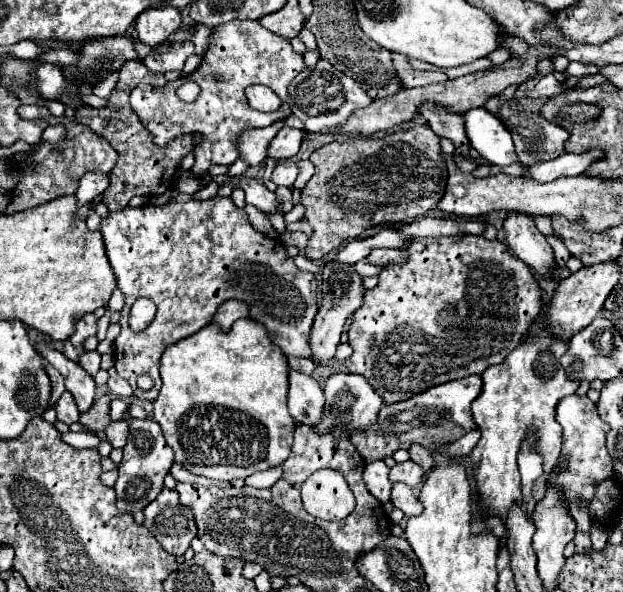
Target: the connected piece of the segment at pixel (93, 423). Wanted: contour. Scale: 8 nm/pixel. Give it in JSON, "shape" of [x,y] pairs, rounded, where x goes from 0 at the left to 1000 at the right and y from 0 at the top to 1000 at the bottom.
{"shape":[[[175,666],[156,672],[152,682],[146,686],[146,693],[136,696],[136,699],[130,699],[127,713],[130,713],[136,723],[143,723],[146,730],[165,730],[165,726],[175,720],[175,713],[178,713],[175,679],[178,679]]]}

